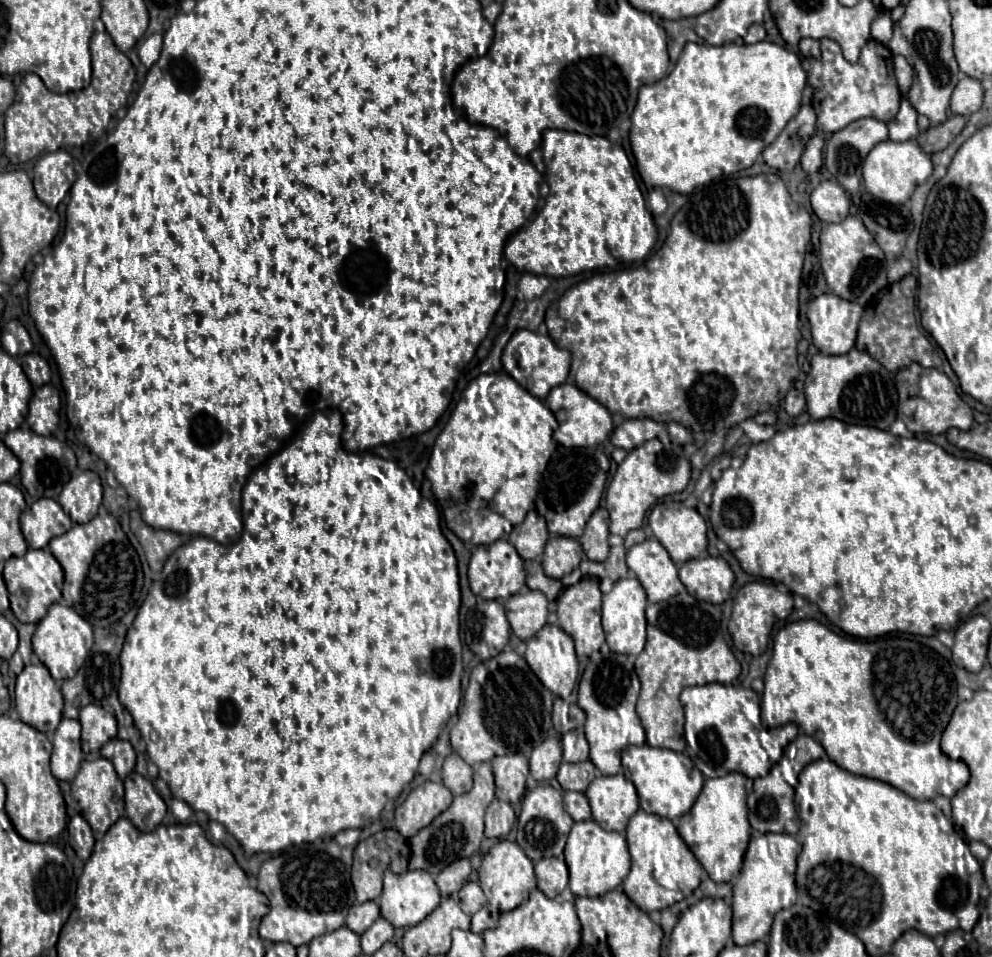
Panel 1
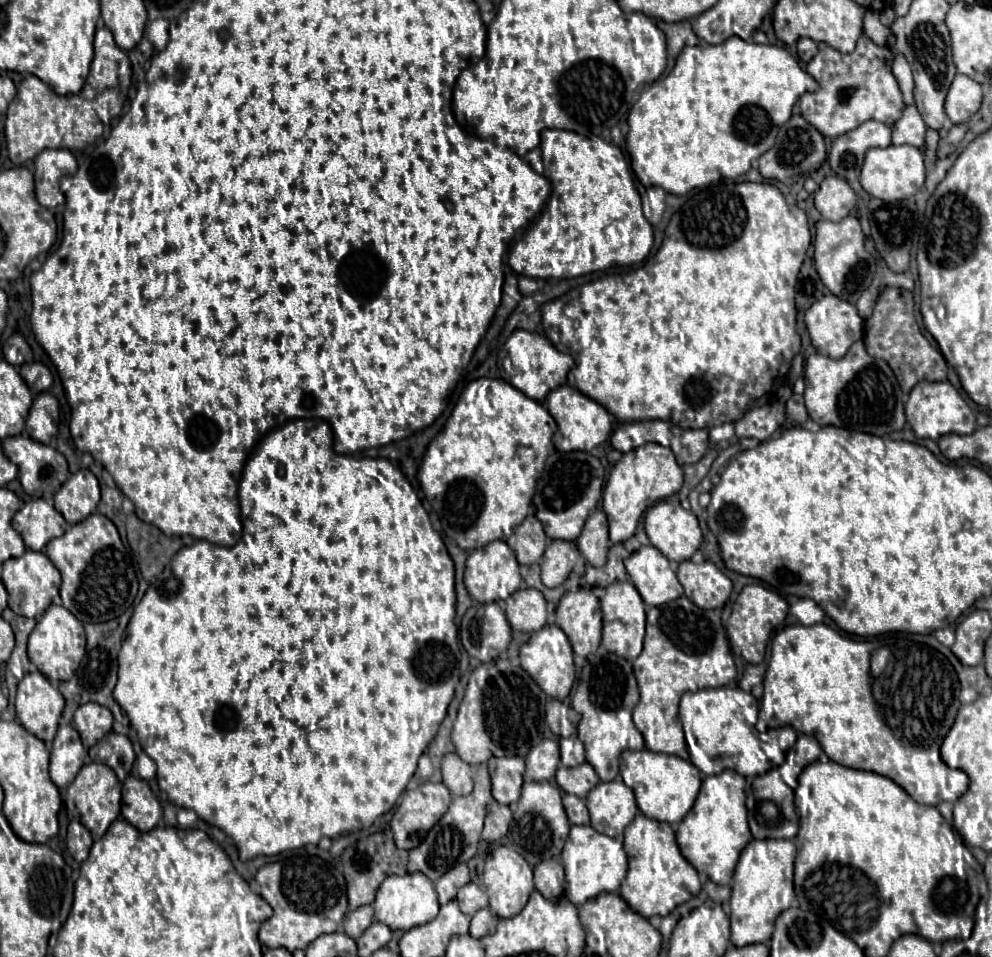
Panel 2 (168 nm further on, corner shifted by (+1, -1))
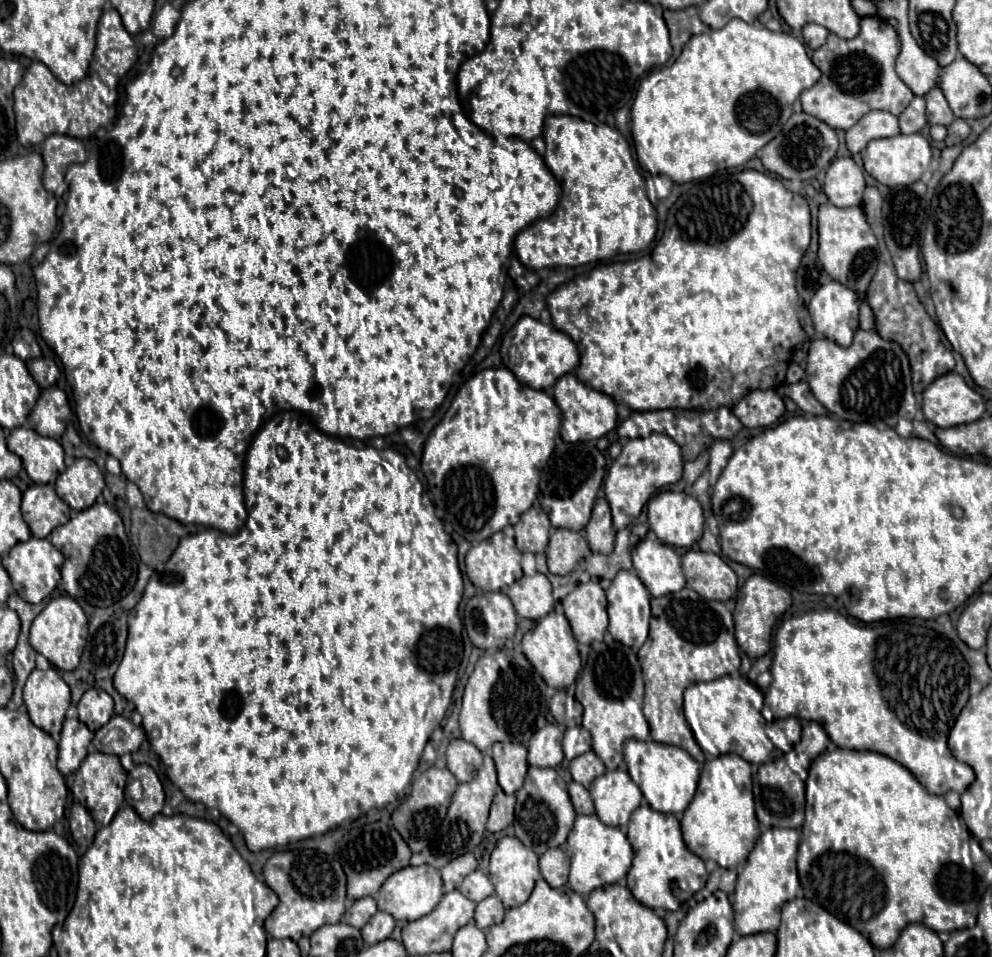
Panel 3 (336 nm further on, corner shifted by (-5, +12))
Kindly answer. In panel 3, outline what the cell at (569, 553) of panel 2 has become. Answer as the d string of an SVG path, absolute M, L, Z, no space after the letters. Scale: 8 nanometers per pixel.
M557 528L551 532L547 546L547 566L551 574L569 574L587 554L587 540L573 530Z

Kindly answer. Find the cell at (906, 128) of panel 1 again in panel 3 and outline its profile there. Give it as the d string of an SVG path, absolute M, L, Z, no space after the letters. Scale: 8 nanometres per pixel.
M915 96L911 104L901 112L899 116L899 128L903 134L915 134L921 132L921 128L927 124L927 104L925 98Z

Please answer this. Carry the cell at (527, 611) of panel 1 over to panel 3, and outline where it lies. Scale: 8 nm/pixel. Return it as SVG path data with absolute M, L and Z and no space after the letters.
M545 574L523 576L515 584L507 588L507 596L511 598L519 616L529 620L539 620L549 610L553 610L553 596L551 596L551 582Z

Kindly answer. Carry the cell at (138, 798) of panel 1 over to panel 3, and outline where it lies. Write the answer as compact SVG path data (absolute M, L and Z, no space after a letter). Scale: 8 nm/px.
M139 764L128 772L125 800L147 822L151 822L153 816L163 810L165 792L149 764Z

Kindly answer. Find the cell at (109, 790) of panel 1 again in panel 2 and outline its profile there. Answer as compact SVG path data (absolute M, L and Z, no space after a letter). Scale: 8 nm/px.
M89 763L89 765L81 767L73 785L77 789L75 803L77 803L77 809L79 809L79 815L81 815L81 823L89 829L93 839L101 839L103 833L107 831L107 827L119 817L121 783L117 781L117 775L105 763Z

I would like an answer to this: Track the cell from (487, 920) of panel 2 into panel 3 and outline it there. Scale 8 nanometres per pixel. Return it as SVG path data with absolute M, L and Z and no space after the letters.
M491 894L489 898L485 898L485 900L481 900L477 904L477 908L475 908L475 924L485 930L485 928L489 928L493 924L499 924L503 920L503 914L505 914L505 908L503 908L501 900L495 894Z

